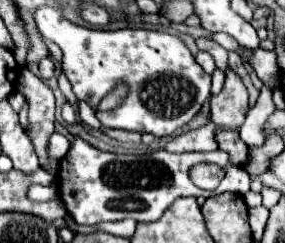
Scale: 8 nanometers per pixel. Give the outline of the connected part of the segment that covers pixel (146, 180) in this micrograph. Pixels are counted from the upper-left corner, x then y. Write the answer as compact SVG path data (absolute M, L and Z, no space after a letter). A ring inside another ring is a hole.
M73 137L69 153L59 163L57 173L57 191L65 203L67 213L79 225L93 225L101 221L119 221L119 219L135 219L139 223L157 221L163 211L179 197L211 197L225 191L245 195L249 191L251 177L243 167L229 165L229 157L225 151L209 151L209 153L169 153L165 149L153 151L149 155L117 155L105 153L83 141L81 137ZM195 163L217 163L225 167L225 177L215 191L203 191L195 187L189 179L189 167Z

